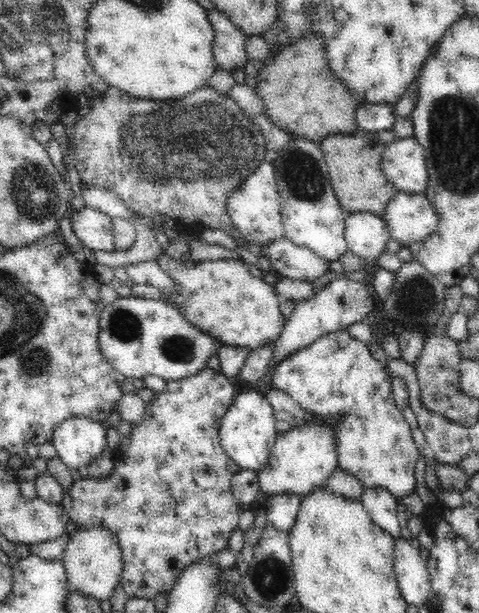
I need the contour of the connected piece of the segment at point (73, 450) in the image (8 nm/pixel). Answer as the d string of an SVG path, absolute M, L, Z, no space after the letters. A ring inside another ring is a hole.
M76 416L54 429L51 443L70 470L85 470L106 445L106 430L95 419Z

